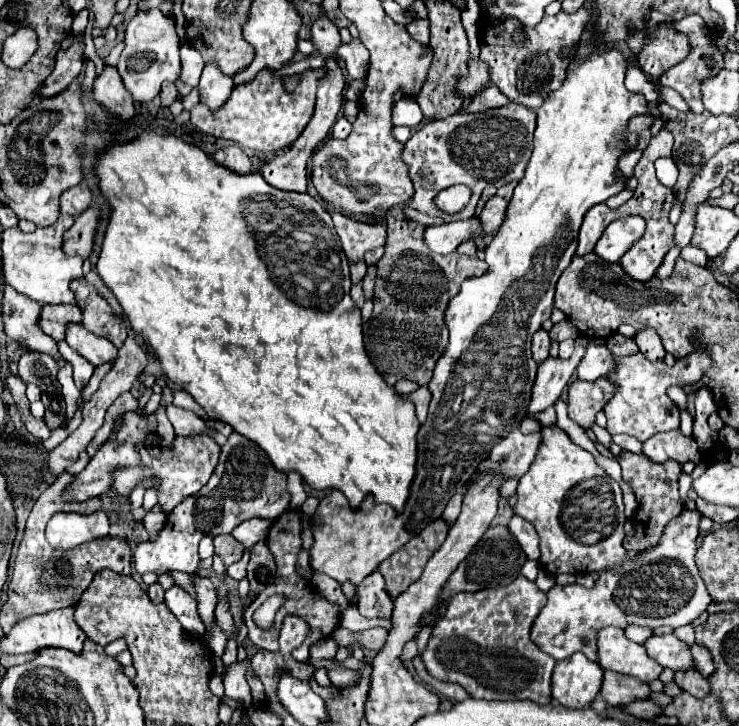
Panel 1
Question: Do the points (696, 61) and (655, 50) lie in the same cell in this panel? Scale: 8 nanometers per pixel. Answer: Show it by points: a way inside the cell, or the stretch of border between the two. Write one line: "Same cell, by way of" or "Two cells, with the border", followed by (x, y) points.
Two cells, with the border (658, 79), (670, 67), (682, 62), (692, 50), (692, 43), (690, 43), (688, 35), (676, 30)

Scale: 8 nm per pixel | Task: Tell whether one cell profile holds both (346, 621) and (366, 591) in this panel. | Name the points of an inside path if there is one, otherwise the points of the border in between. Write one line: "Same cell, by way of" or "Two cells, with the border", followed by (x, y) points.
Two cells, with the border (356, 603), (357, 608), (361, 613), (361, 616), (364, 616), (365, 618), (390, 618)

